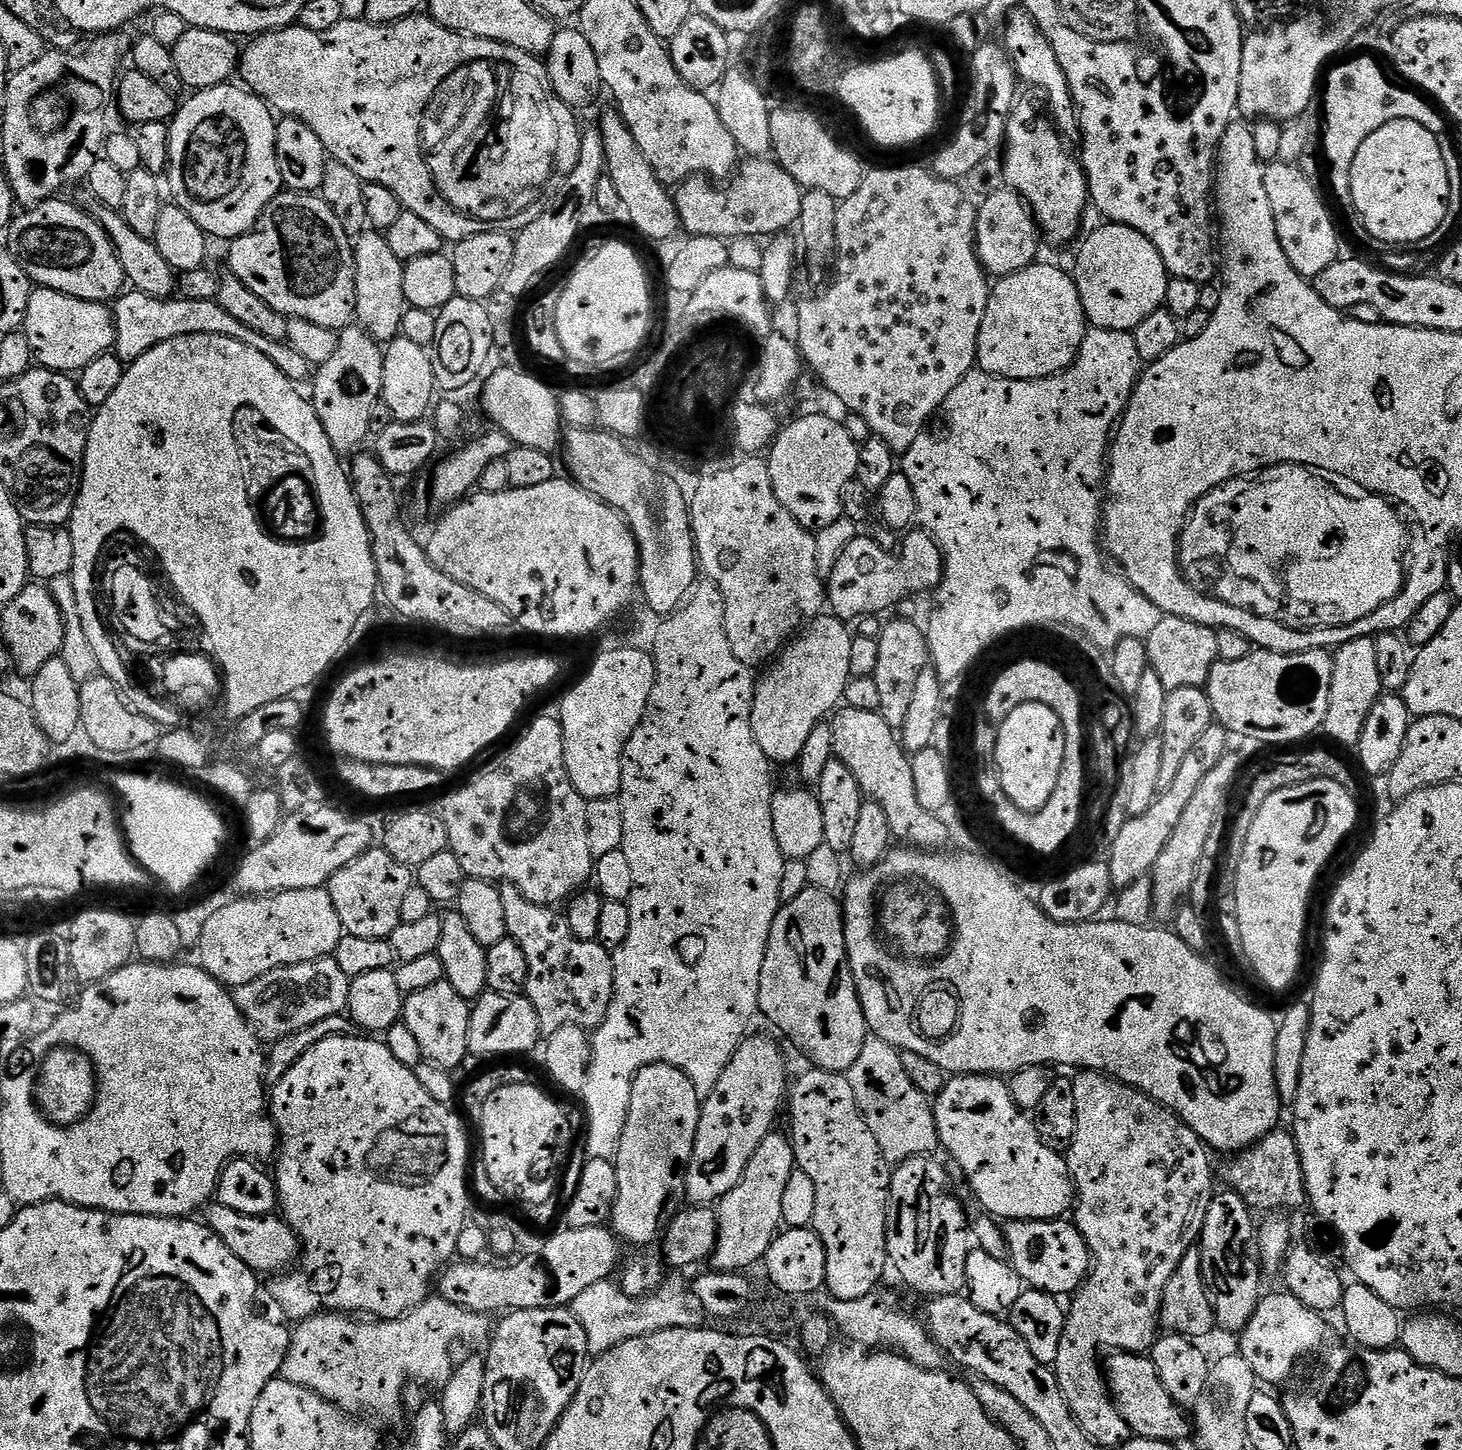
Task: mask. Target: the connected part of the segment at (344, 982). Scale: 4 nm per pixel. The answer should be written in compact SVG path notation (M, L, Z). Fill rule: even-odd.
M330 955L310 962L298 962L290 966L282 966L278 970L270 970L270 974L262 974L262 978L254 978L254 982L246 982L246 986L235 988L234 995L236 1004L244 1011L249 1026L256 1031L261 1041L275 1042L286 1038L286 1034L306 1030L306 1026L314 1026L314 1022L322 1022L322 1018L347 1013L351 985L351 979L346 974L342 974L342 966L338 966L335 955Z

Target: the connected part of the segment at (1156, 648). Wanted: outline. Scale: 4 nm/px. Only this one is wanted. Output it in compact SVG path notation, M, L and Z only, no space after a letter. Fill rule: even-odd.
M1161 615L1158 626L1146 637L1148 663L1151 671L1162 678L1162 686L1168 693L1183 688L1204 688L1208 683L1212 667L1220 660L1218 654L1217 629L1207 628L1186 618Z

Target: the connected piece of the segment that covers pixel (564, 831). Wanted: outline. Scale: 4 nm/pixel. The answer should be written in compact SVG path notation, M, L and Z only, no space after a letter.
M555 715L540 716L493 764L488 764L476 780L469 782L465 788L460 788L444 804L442 815L448 827L448 847L462 862L462 870L465 877L474 880L490 880L497 885L513 884L524 897L535 904L549 906L559 905L559 900L567 901L569 897L581 891L593 879L594 859L590 850L589 835L587 833L587 806L589 801L584 799L578 790L574 790L574 782L570 782L570 774L566 770L566 758L564 757L564 728L560 725Z

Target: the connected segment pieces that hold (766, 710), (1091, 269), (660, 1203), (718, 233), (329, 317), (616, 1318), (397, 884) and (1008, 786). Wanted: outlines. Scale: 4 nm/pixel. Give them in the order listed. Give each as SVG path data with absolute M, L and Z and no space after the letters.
M837 616L817 617L784 648L779 659L767 669L769 672L759 677L752 703L752 729L762 754L773 765L795 765L814 728L836 703L843 701L846 686L853 679L850 646L854 632L848 628L851 627Z
M1104 222L1101 225L1083 237L1084 245L1076 256L1074 279L1078 294L1091 327L1132 332L1154 310L1165 307L1170 277L1162 254L1158 254L1146 234L1125 224Z
M651 1064L634 1078L626 1126L614 1157L618 1190L610 1217L611 1231L625 1245L657 1243L668 1221L681 1211L701 1107L694 1082L674 1066Z
M748 158L745 161L735 173L736 180L721 188L711 184L707 175L693 174L677 187L680 189L675 189L676 212L688 236L709 236L729 242L738 236L771 238L799 221L804 192L797 180L775 159Z
M282 190L266 206L260 221L252 231L238 236L227 245L228 269L266 306L270 306L280 316L302 318L306 322L315 322L343 330L356 320L356 275L354 274L354 244L348 232L338 222L334 210L319 194Z
M611 1279L582 1290L578 1298L570 1305L582 1322L588 1335L588 1351L592 1354L609 1352L614 1346L630 1338L642 1338L671 1328L698 1328L705 1323L706 1316L695 1295L680 1280L665 1279L656 1291L648 1296L628 1296L619 1283Z
M373 846L354 862L342 866L342 870L329 878L326 887L347 935L387 940L401 924L402 902L413 883L413 869L392 858L383 846Z
M1030 702L1010 710L1007 716L999 721L996 734L996 772L1000 775L1002 790L1006 794L1006 798L1010 798L1010 802L1014 802L1014 806L1027 812L1042 810L1050 801L1060 781L1064 750L1064 727L1058 714L1054 714L1054 710L1050 710L1050 706Z

